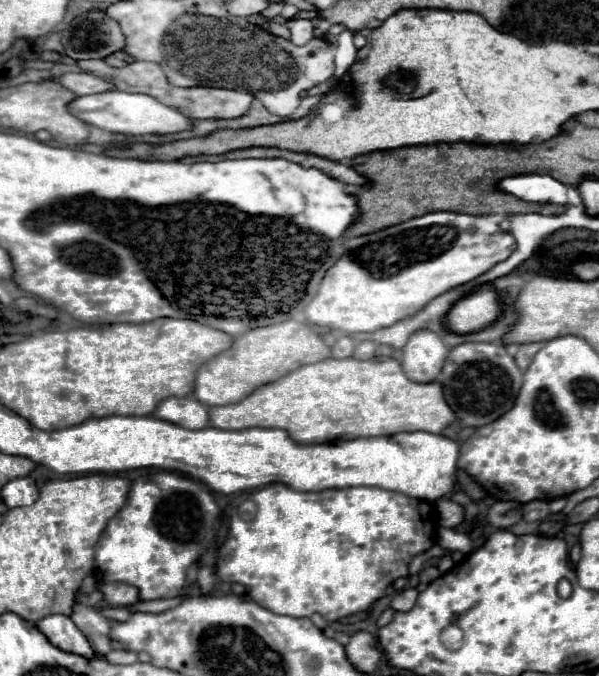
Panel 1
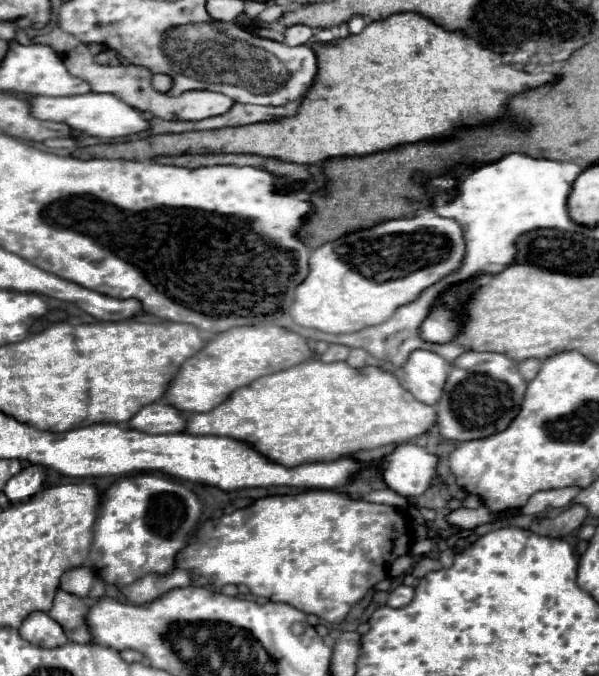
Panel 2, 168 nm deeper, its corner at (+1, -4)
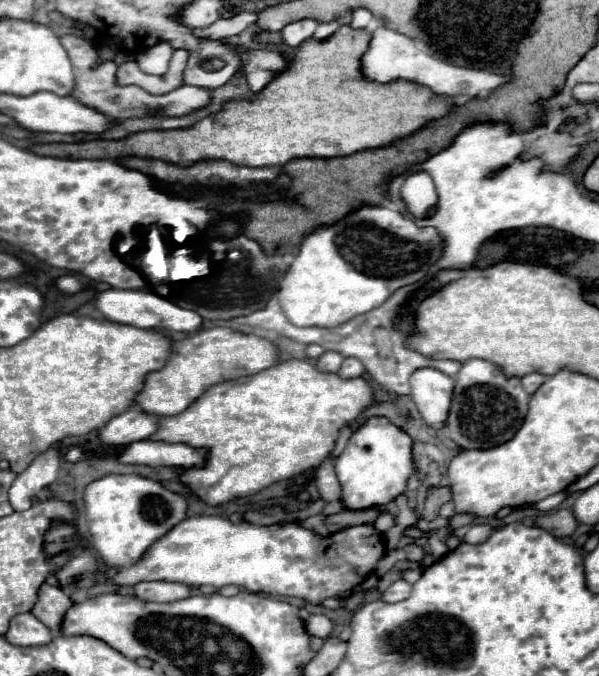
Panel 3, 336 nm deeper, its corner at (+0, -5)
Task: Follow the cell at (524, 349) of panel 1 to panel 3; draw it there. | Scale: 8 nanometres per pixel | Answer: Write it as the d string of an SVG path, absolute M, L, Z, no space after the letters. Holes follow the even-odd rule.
M527 374L527 376L521 378L521 384L523 384L525 392L531 396L531 394L533 394L545 380L547 380L547 378L545 378L543 374Z

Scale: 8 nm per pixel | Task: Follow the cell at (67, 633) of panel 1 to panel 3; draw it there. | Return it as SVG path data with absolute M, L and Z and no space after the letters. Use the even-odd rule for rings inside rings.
M25 612L11 618L5 640L15 646L43 646L53 640L53 634L31 612Z

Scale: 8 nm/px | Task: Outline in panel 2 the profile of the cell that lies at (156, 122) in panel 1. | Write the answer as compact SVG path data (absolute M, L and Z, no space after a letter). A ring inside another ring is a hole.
M86 93L76 97L32 97L30 105L34 107L34 115L38 115L38 119L60 123L64 121L76 133L86 133L102 139L120 139L150 129L150 119L140 109L130 107L128 103L110 93Z

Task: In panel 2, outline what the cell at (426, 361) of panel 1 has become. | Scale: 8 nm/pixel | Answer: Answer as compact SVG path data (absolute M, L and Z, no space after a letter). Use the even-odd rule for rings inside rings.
M416 349L410 353L404 369L404 387L422 403L434 405L438 395L442 395L442 387L446 375L450 373L450 363L442 359L434 351Z

